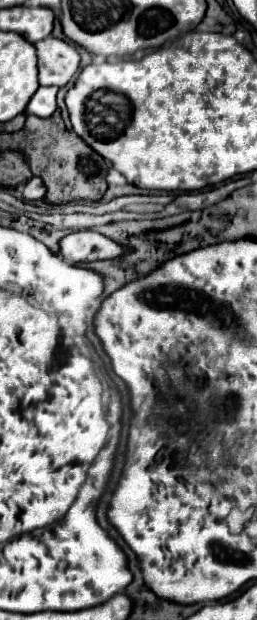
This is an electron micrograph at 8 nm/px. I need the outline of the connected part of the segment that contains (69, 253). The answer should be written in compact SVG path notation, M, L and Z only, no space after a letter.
M80 230L64 236L60 242L60 256L70 262L93 262L108 260L124 254L124 248L116 242L110 242L110 238L104 238L98 232L92 230Z

